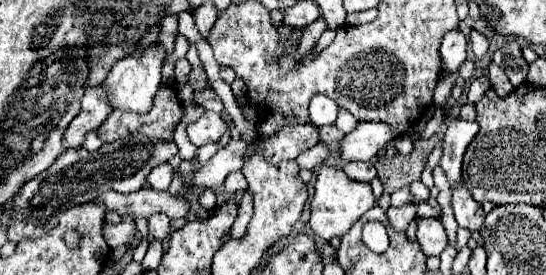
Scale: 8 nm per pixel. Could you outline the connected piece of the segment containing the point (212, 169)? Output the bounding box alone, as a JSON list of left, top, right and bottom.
[193,112,247,188]

